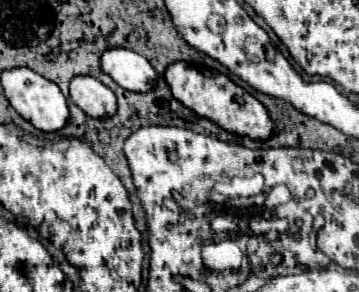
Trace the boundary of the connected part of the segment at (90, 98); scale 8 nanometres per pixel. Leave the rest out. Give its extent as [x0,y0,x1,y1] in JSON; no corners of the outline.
[69,76,117,118]

